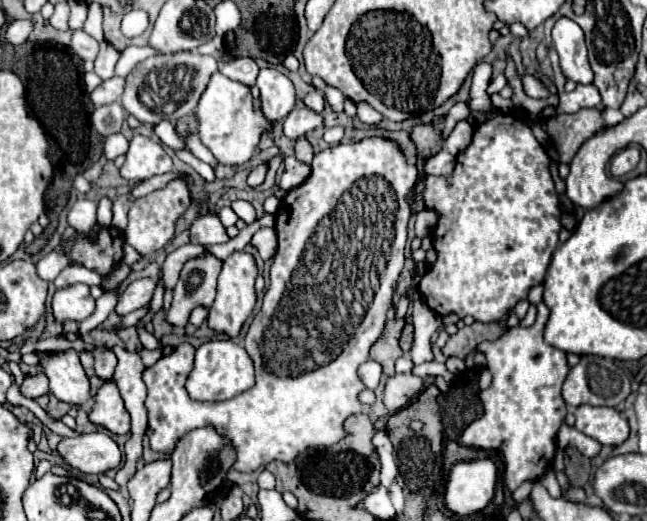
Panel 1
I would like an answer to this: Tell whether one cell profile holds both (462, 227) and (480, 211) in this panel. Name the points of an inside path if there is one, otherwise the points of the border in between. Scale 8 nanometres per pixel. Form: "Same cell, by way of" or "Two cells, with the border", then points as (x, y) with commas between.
Same cell, by way of (471, 220)

